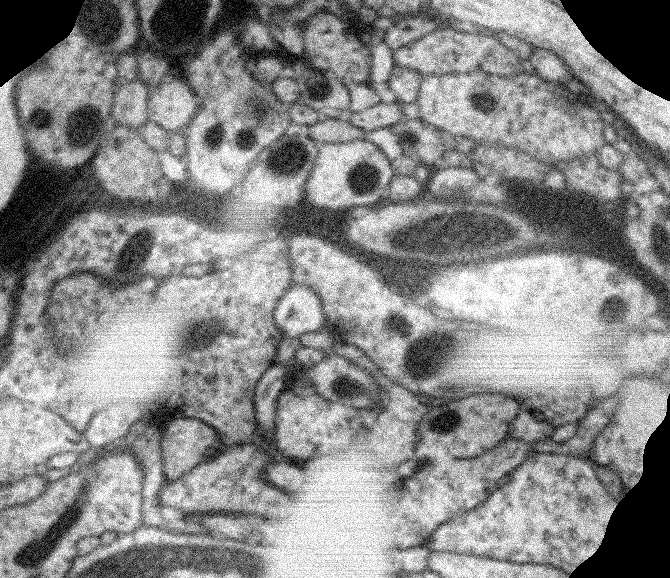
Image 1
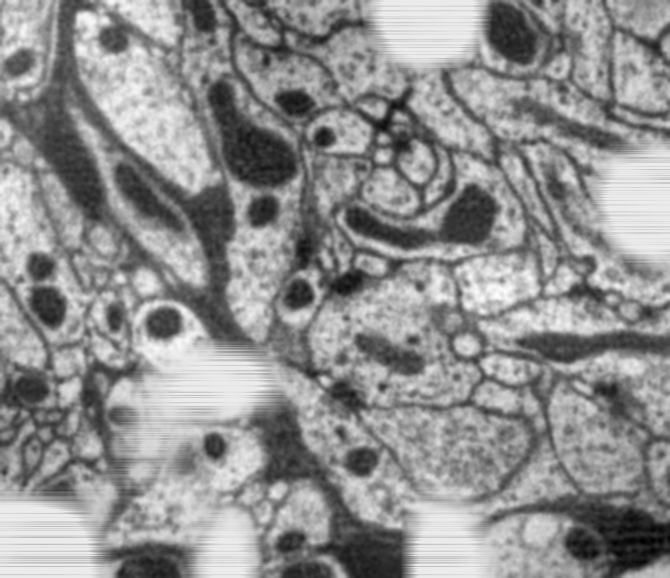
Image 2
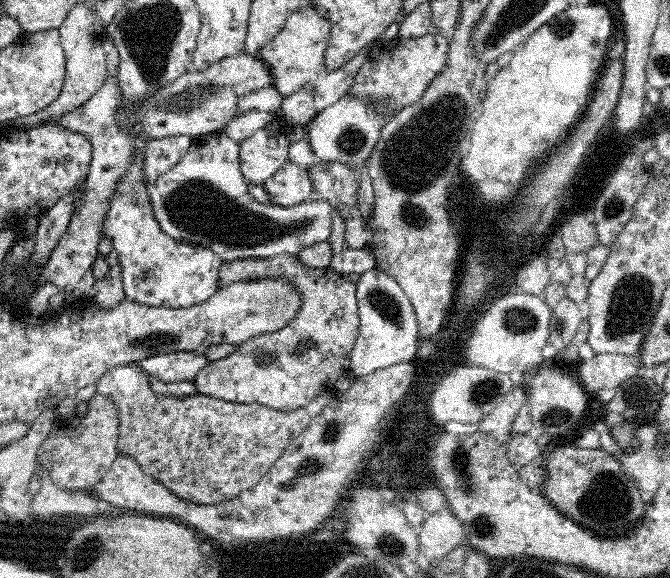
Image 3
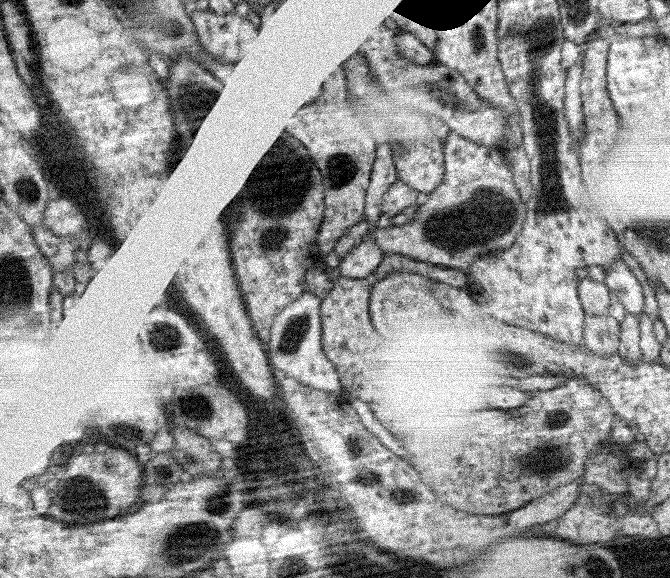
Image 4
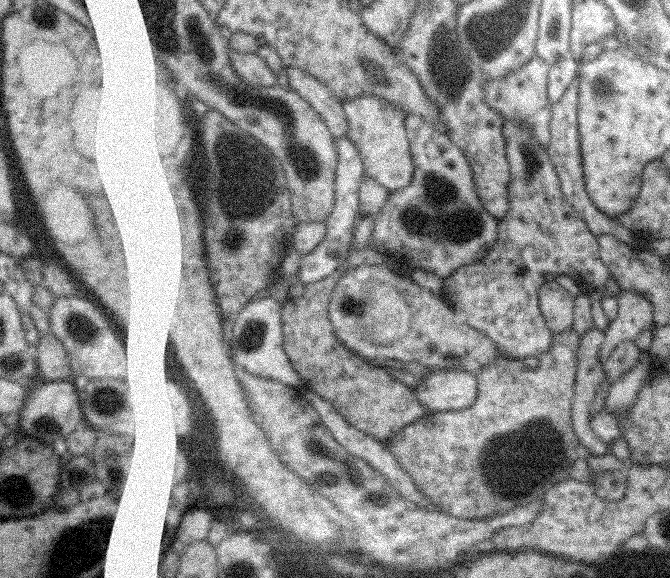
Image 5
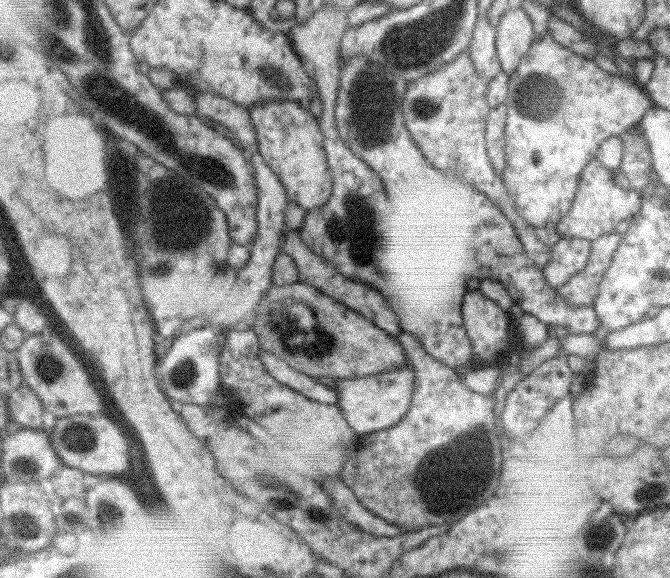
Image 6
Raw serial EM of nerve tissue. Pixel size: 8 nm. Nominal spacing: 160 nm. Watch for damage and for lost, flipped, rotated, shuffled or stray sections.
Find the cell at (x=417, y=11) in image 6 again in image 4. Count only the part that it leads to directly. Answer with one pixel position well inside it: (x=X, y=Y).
(x=536, y=287)

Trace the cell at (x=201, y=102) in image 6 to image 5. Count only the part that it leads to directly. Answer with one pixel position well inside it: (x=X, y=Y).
(x=320, y=96)

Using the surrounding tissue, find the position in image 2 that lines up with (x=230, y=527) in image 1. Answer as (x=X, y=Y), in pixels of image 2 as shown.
(x=531, y=211)

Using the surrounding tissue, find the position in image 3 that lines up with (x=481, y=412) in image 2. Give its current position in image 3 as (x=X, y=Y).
(x=188, y=412)

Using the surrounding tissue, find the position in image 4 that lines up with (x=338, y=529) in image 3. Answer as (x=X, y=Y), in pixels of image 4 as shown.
(x=352, y=545)

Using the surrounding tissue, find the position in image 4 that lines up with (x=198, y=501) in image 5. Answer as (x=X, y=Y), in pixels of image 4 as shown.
(x=240, y=503)

